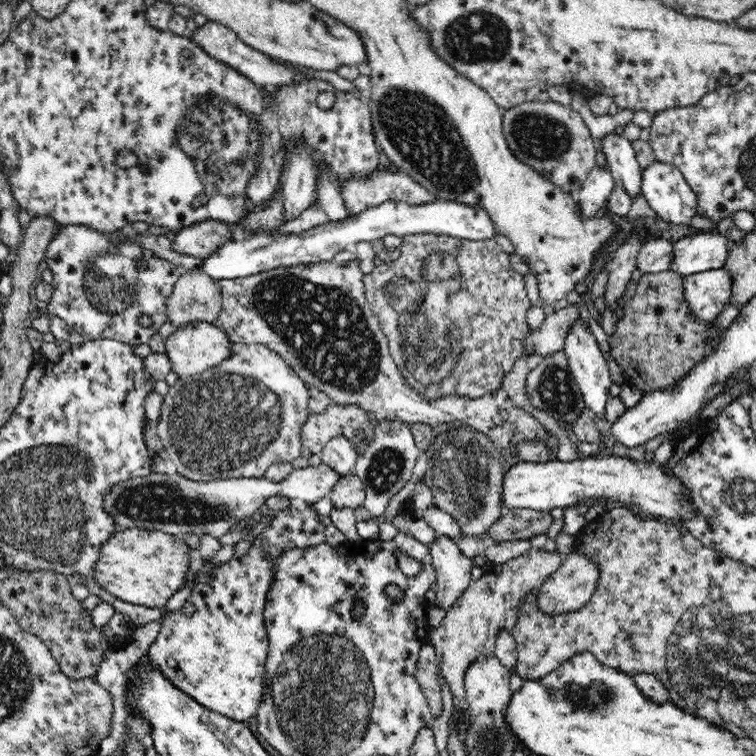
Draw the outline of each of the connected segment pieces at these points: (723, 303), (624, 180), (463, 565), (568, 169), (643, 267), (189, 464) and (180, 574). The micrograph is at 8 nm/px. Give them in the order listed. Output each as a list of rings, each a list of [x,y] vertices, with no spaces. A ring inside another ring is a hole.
[[[718,268],[684,278],[684,293],[692,311],[710,323],[732,304],[735,281],[730,270]]]
[[[613,131],[600,139],[600,150],[606,157],[609,173],[614,177],[616,186],[622,187],[632,198],[638,196],[643,169],[637,161],[632,141],[624,134]]]
[[[445,536],[429,547],[435,570],[436,594],[432,602],[436,608],[449,609],[468,588],[470,571],[474,566],[457,547],[457,543]]]
[[[531,100],[503,110],[503,135],[510,152],[546,180],[564,192],[580,190],[597,166],[596,146],[580,114],[565,105],[549,100]]]
[[[664,237],[645,241],[637,259],[638,269],[644,274],[672,269],[675,260],[675,251],[672,244]]]
[[[236,343],[231,344],[228,358],[217,364],[214,368],[201,372],[197,375],[179,377],[174,386],[170,387],[164,395],[161,404],[160,415],[156,425],[157,434],[160,437],[164,450],[168,453],[170,460],[176,466],[176,470],[182,476],[195,481],[209,481],[216,479],[254,479],[264,478],[268,468],[272,464],[291,463],[301,455],[300,429],[305,418],[309,415],[309,393],[308,387],[296,374],[296,371],[273,350],[263,344]]]
[[[138,528],[117,532],[100,550],[94,580],[124,602],[162,608],[190,579],[190,550],[184,539],[166,532]]]

